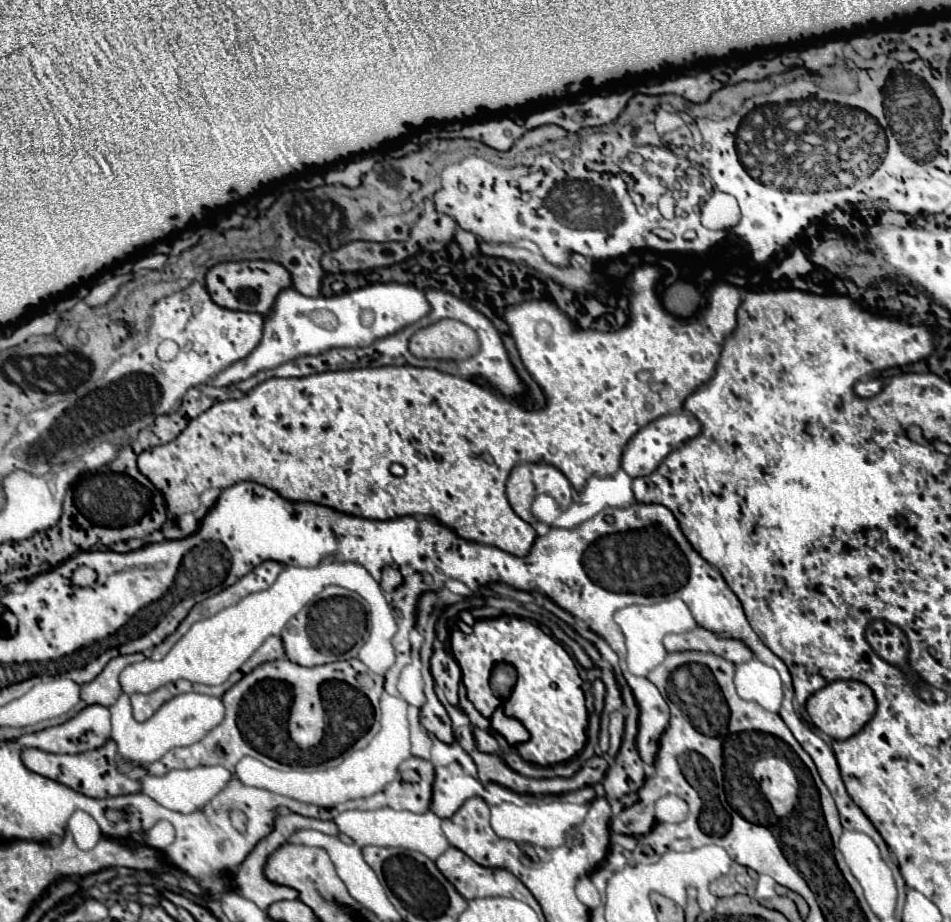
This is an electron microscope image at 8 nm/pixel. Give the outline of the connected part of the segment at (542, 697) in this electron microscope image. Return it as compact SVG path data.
M508 615L476 619L474 633L466 635L462 631L454 631L450 635L450 643L452 653L462 669L462 683L466 685L468 699L486 719L490 719L492 711L502 705L502 701L494 697L488 687L492 665L506 661L516 667L518 681L512 695L504 701L504 713L518 719L530 733L524 749L518 749L518 753L526 761L548 767L568 761L582 751L588 725L584 691L580 687L582 679L564 647L548 637L540 627L536 627L528 619Z

